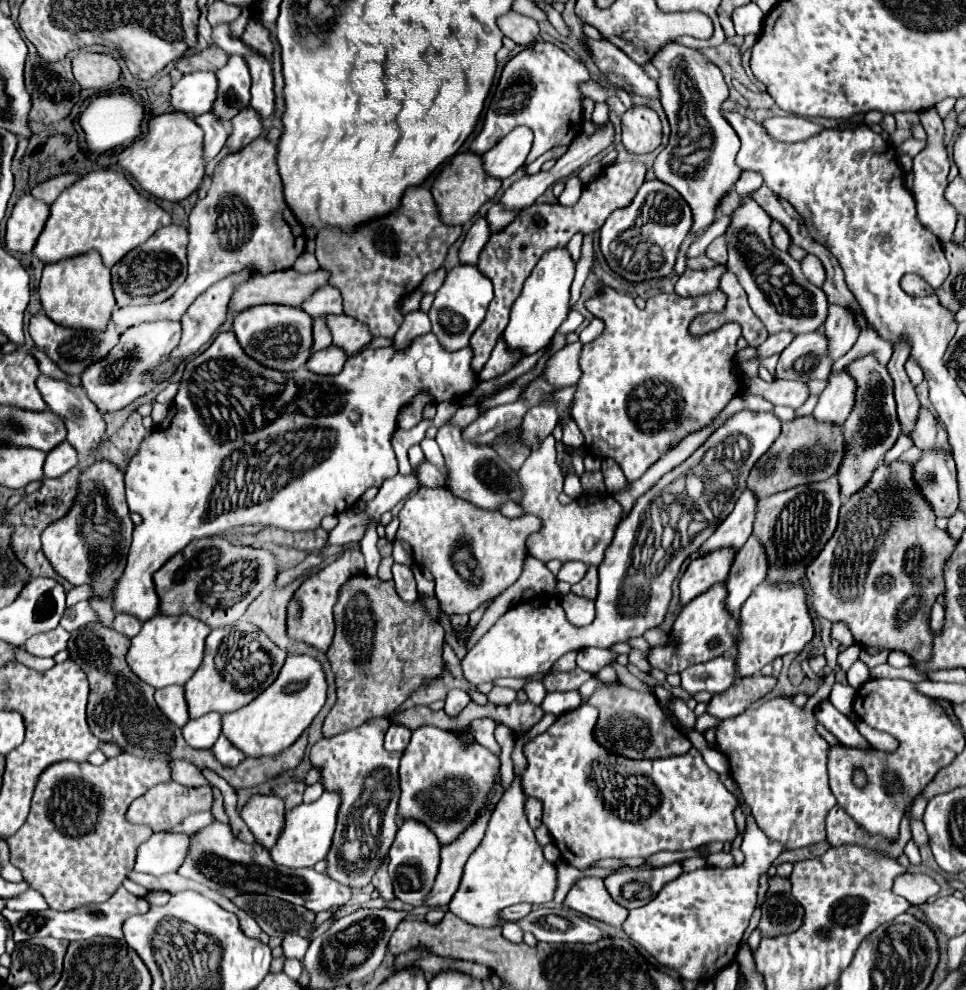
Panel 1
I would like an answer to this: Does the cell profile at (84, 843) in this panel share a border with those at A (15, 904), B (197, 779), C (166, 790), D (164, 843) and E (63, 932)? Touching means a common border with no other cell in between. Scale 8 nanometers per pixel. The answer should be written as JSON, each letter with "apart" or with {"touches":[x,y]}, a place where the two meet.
{"A":{"touches":[41,895]},"B":{"touches":[170,771]},"C":{"touches":[135,799]},"D":{"touches":[137,849]},"E":{"touches":[85,905]}}

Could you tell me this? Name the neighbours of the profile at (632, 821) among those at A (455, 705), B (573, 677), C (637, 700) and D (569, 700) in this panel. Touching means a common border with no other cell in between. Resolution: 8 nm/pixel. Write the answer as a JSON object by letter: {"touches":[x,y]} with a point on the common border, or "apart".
{"A":"apart","B":"apart","C":{"touches":[618,754]},"D":{"touches":[568,710]}}

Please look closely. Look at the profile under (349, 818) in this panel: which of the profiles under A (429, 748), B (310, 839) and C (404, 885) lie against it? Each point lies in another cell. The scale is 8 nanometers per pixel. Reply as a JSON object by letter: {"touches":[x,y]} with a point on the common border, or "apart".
{"A":{"touches":[399,789]},"B":{"touches":[336,818]},"C":{"touches":[393,840]}}

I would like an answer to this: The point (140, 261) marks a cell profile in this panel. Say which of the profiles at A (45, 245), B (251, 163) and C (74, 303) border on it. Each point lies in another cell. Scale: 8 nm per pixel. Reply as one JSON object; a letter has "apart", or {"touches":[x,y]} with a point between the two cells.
{"A":{"touches":[140,244]},"B":{"touches":[176,290]},"C":{"touches":[112,288]}}

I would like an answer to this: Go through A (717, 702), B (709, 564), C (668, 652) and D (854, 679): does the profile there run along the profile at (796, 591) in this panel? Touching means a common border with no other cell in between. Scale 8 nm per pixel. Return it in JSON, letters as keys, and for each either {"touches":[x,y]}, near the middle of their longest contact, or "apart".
{"A":{"touches":[749,675]},"B":"apart","C":{"touches":[737,630]},"D":"apart"}

